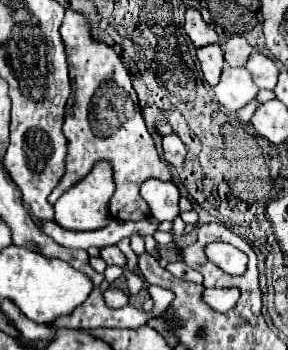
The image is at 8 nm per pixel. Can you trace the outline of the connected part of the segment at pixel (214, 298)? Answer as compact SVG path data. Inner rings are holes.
M206 289L202 295L202 299L218 313L226 313L228 309L232 309L238 297L240 297L238 289Z

